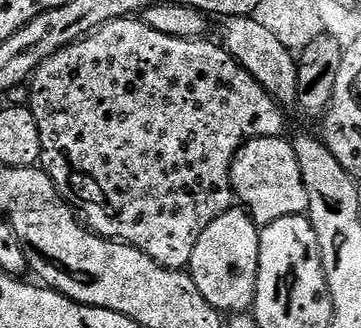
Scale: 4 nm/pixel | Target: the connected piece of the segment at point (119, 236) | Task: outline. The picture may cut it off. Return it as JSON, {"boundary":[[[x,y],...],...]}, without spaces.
{"boundary":[[[140,18],[111,20],[77,44],[64,48],[42,62],[30,81],[30,107],[34,122],[38,122],[38,134],[42,138],[40,164],[54,182],[61,198],[76,209],[83,223],[93,232],[108,240],[118,240],[142,250],[142,254],[154,258],[154,262],[164,268],[187,269],[194,254],[194,246],[198,246],[198,238],[202,238],[202,230],[206,230],[206,226],[210,226],[214,218],[226,214],[234,206],[232,163],[240,147],[247,140],[257,140],[260,136],[280,136],[283,133],[285,109],[276,103],[273,96],[266,94],[264,87],[226,49],[219,43],[211,44],[210,41],[208,38],[170,38],[170,34],[158,34],[158,30],[150,30],[150,26],[146,26]]]}

